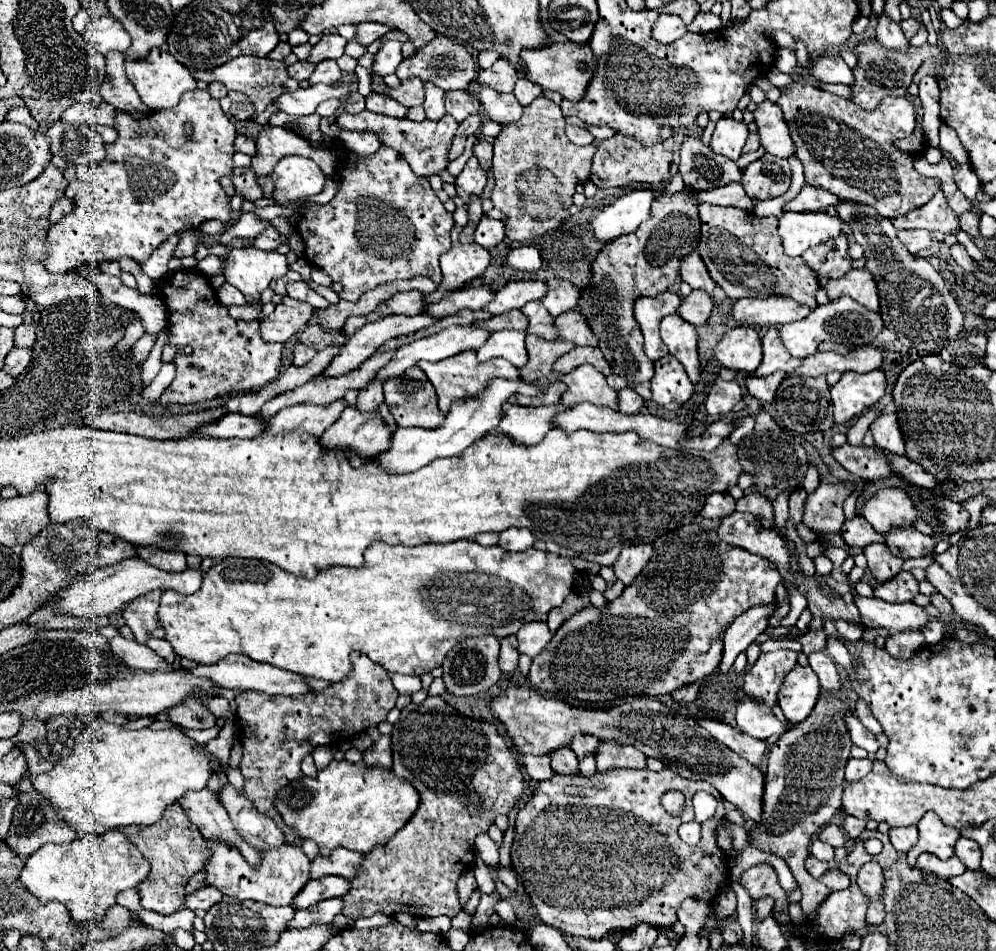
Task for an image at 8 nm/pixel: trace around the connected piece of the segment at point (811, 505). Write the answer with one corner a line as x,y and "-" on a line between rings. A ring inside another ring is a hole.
820,482
804,502
802,522
818,534
838,534
844,524
842,506
850,494
852,490
842,482

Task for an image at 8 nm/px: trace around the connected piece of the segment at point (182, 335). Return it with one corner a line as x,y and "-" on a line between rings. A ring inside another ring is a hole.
178,270
172,276
164,276
158,284
158,294
168,306
170,344
178,348
174,358
176,378
164,390
160,404
196,404
212,400
224,394
238,394
262,388
280,374
282,344
268,344
260,338
260,324
256,320
242,322
230,318
228,310
218,304
218,298
198,270
-
202,322
208,322
202,328
-
188,346
192,354
184,354
180,348

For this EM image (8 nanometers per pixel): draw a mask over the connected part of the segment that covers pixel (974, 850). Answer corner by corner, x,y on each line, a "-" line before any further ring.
960,838
956,842
956,856
964,862
964,866
968,870
980,868
980,848
976,846
976,842
972,842
968,838

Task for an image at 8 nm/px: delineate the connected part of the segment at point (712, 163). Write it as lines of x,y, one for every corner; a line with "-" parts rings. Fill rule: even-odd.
688,138
682,144
678,172
682,174
686,188
698,192
742,180
742,170
736,162
714,154
700,138

